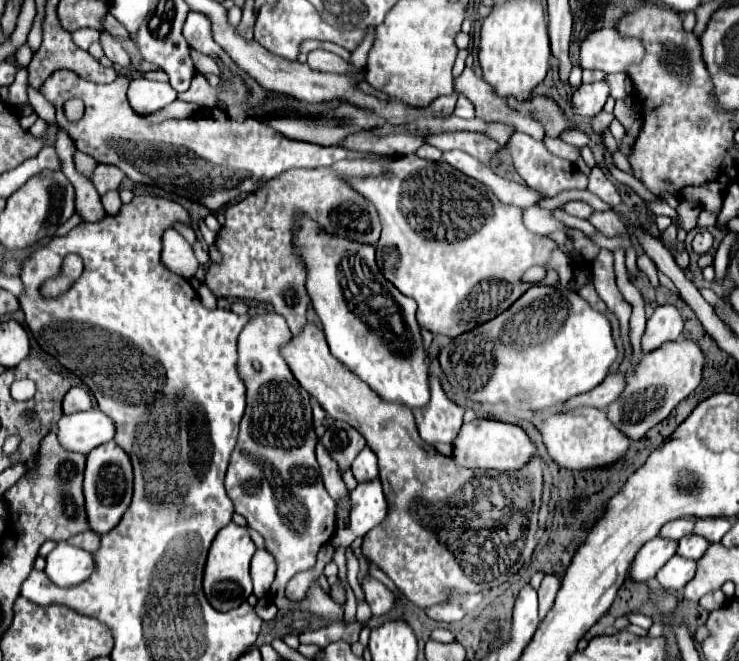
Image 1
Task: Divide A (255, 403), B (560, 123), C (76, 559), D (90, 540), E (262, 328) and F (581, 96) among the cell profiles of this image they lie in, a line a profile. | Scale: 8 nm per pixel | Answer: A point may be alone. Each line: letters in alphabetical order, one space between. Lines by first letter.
A E
B
C
D
F

